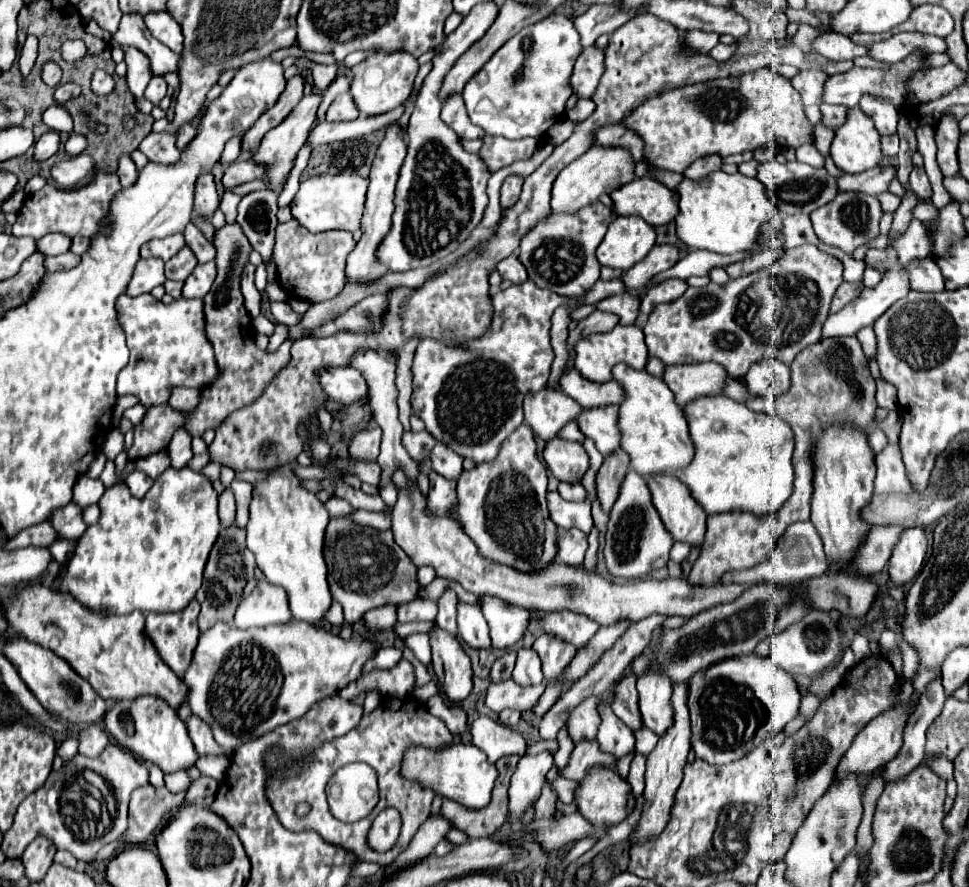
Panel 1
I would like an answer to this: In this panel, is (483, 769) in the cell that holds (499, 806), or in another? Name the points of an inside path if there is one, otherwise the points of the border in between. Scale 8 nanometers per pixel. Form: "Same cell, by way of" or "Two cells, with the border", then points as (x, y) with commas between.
Two cells, with the border (444, 799), (455, 801), (460, 805), (466, 806), (468, 809), (483, 809), (490, 802), (491, 792), (493, 791), (494, 783), (498, 776), (495, 763)

